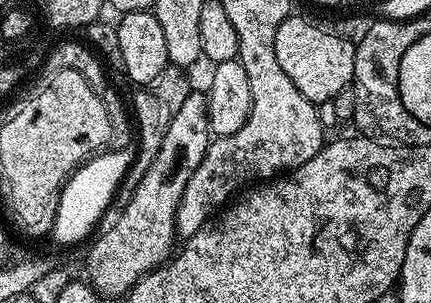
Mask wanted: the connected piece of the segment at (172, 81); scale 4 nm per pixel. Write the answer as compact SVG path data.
M167 64L165 71L160 71L149 83L138 86L135 92L135 113L133 111L133 125L137 130L137 148L132 161L130 172L125 173L114 197L114 204L122 207L133 199L133 191L137 191L137 183L141 183L141 175L149 171L149 163L157 155L161 147L161 139L165 139L165 131L169 131L169 123L173 123L173 115L185 104L185 99L193 92L193 85L187 78L188 70L178 65Z

